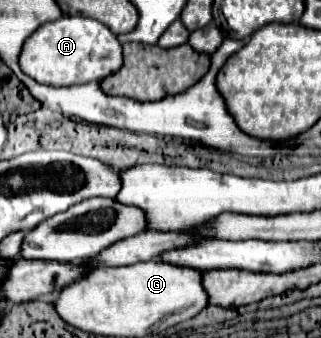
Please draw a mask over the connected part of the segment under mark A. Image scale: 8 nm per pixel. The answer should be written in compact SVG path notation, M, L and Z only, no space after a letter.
M62 16L38 28L24 44L20 54L20 68L30 78L50 86L86 84L104 80L122 68L122 44L102 22L82 16Z

